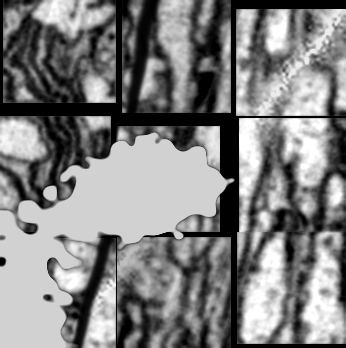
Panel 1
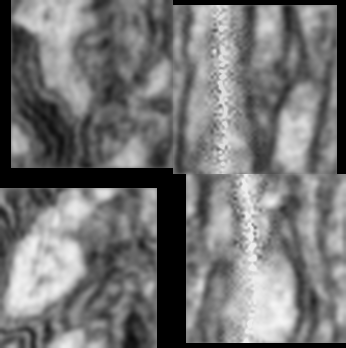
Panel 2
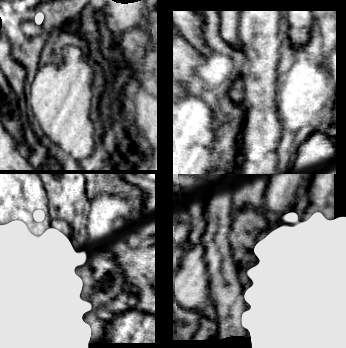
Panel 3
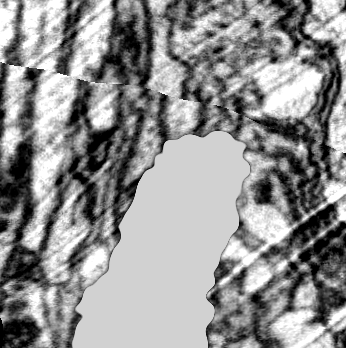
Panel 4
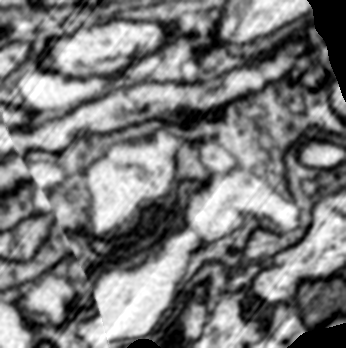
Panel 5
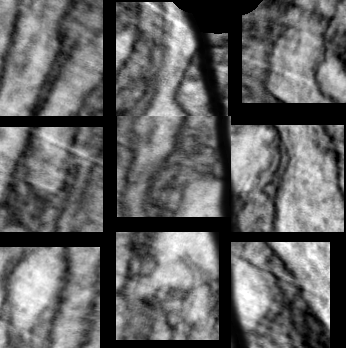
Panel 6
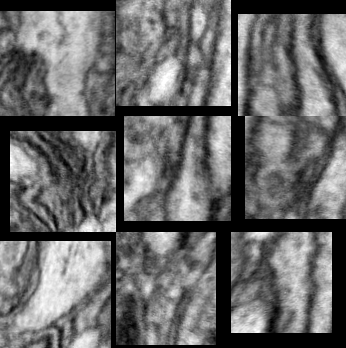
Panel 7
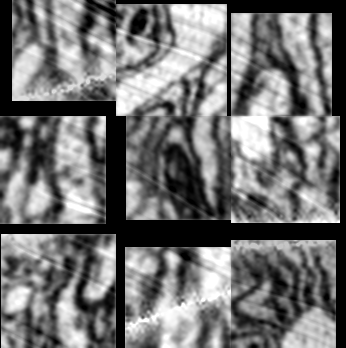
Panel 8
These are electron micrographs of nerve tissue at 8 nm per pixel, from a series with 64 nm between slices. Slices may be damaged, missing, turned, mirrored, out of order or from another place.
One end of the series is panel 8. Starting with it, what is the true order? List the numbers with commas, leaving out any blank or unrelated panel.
8, 7, 2, 1, 4, 6, 3, 5

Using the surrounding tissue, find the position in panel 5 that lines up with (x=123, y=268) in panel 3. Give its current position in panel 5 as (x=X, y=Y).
(x=304, y=149)

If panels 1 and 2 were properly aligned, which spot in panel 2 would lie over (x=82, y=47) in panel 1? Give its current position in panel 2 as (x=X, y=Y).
(x=73, y=53)

